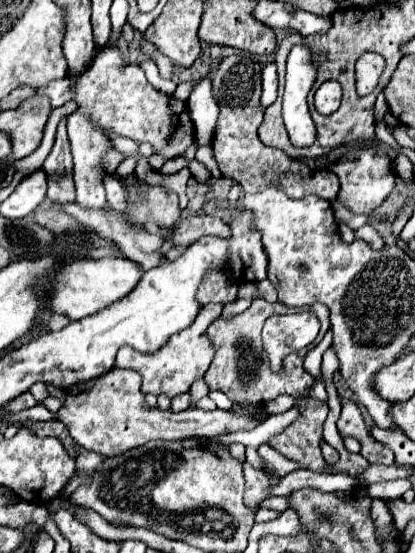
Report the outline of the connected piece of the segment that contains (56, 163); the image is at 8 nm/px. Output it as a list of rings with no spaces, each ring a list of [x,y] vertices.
[[[63,119],[57,127],[55,145],[43,163],[43,171],[47,173],[47,181],[49,181],[47,197],[51,201],[67,203],[75,199],[75,187],[73,187],[73,175],[71,175],[71,151],[69,151]]]

